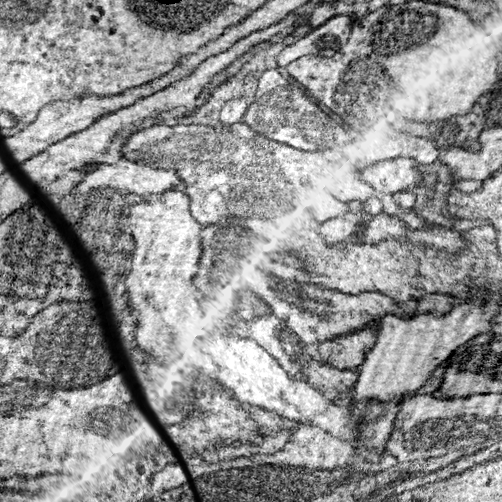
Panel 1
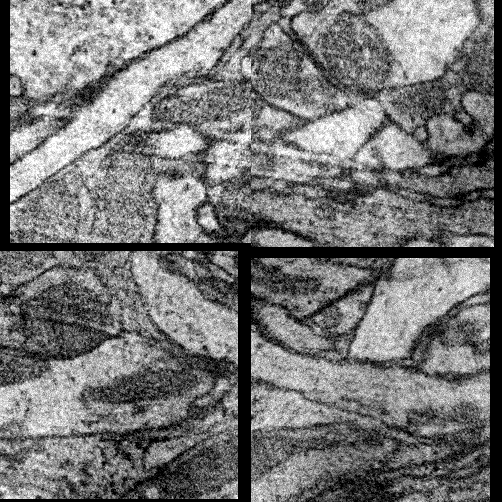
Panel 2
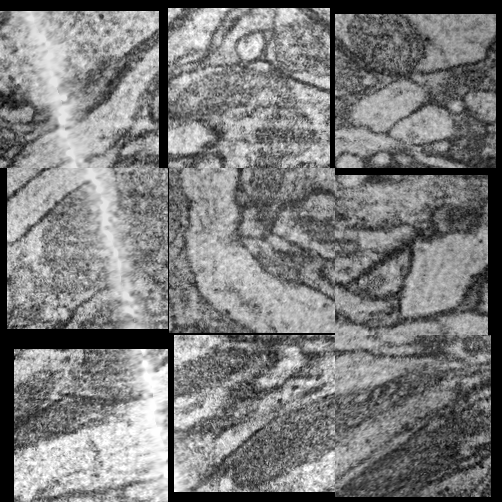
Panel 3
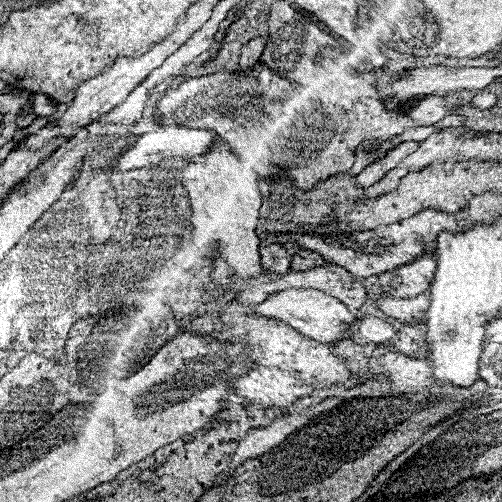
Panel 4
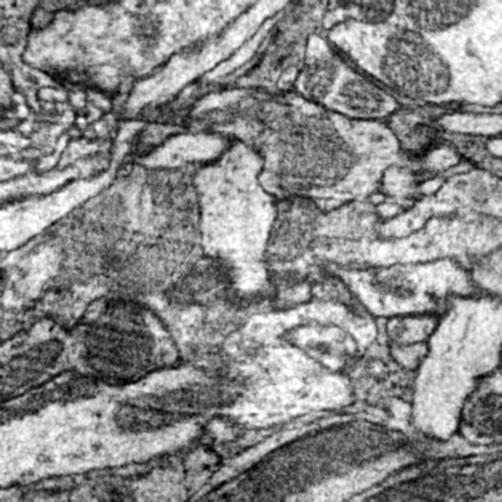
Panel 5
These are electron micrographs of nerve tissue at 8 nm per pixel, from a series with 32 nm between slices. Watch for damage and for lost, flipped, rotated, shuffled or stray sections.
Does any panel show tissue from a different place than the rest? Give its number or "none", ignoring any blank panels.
none

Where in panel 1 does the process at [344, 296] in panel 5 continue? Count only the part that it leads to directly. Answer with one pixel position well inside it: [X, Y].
[251, 307]

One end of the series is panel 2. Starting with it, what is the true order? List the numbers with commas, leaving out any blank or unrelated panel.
2, 3, 1, 4, 5

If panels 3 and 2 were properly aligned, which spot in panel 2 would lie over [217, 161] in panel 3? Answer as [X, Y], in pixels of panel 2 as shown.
[194, 168]

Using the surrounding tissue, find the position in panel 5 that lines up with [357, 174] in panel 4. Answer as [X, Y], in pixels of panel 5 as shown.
[381, 200]

